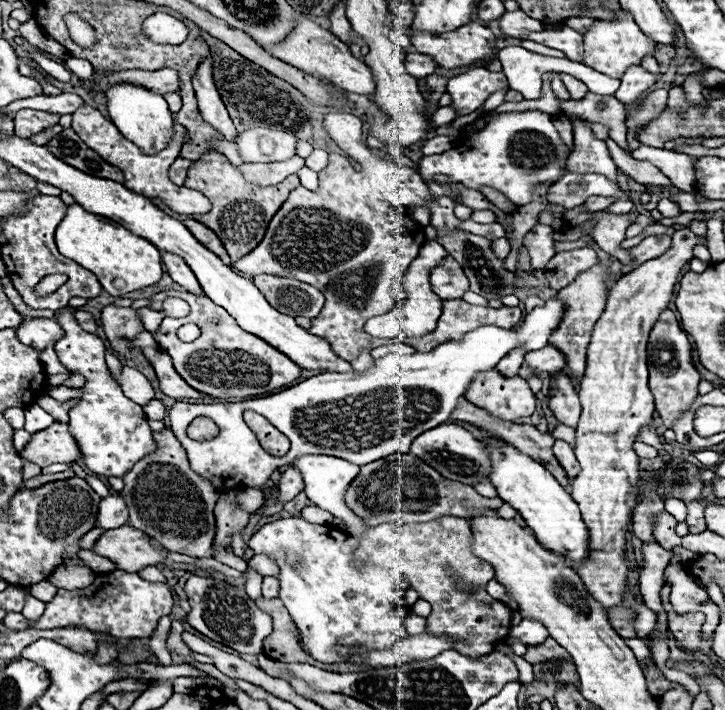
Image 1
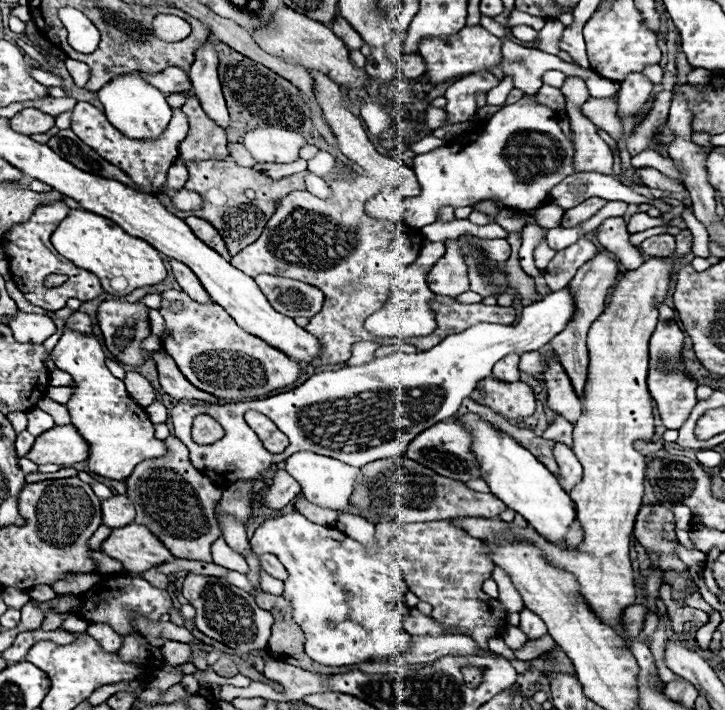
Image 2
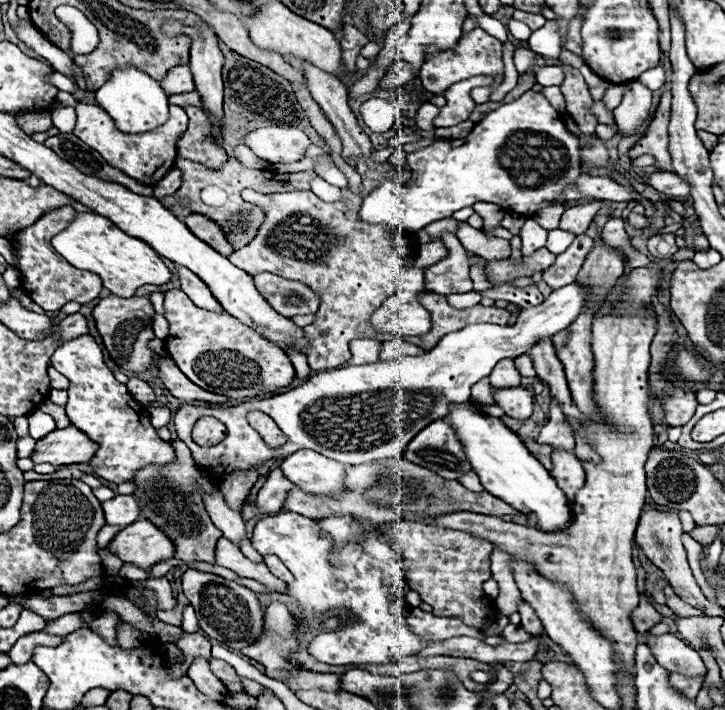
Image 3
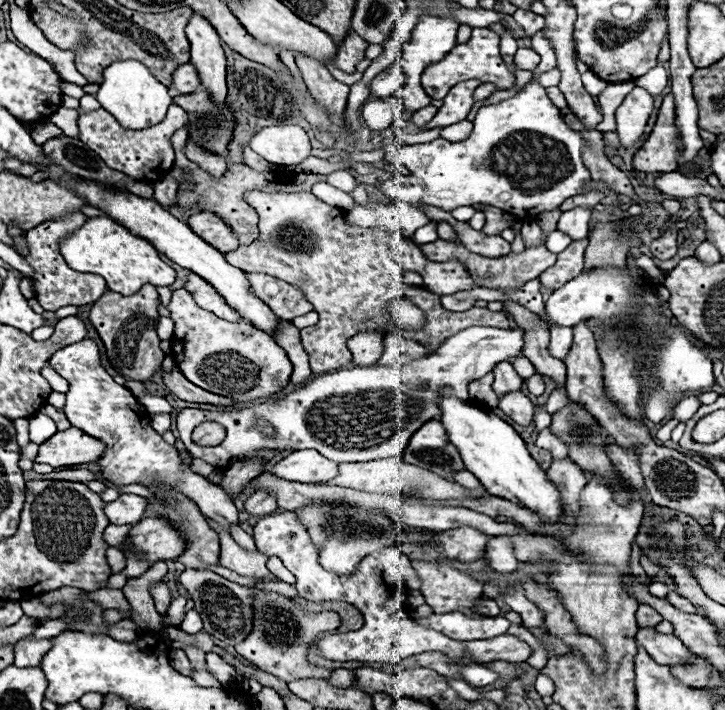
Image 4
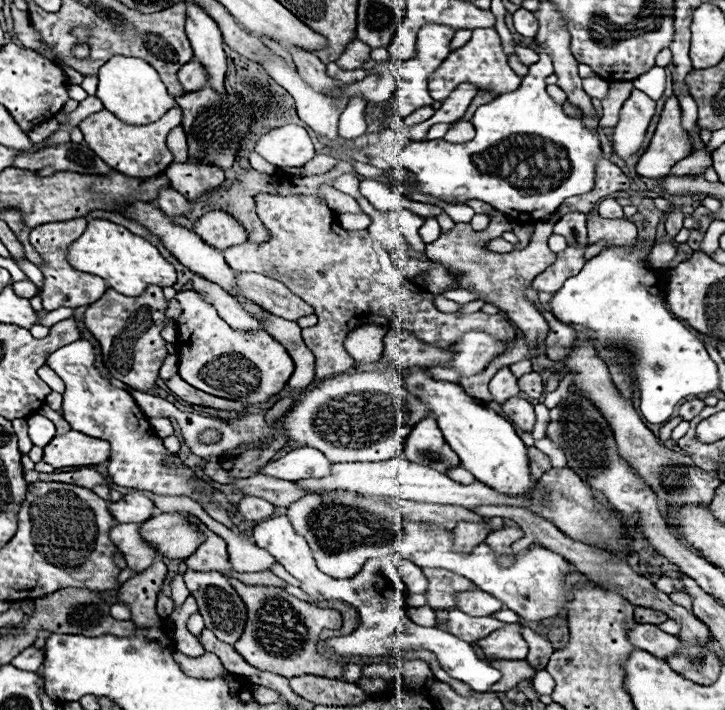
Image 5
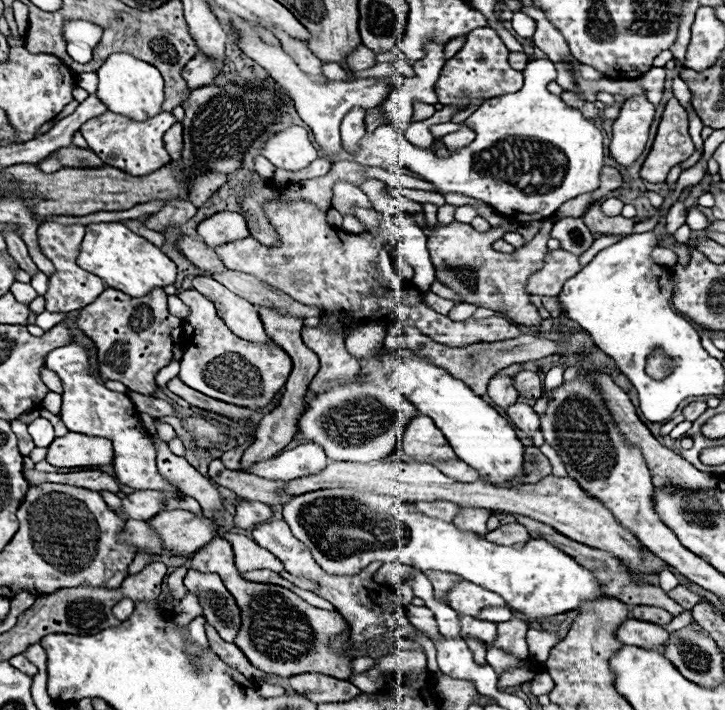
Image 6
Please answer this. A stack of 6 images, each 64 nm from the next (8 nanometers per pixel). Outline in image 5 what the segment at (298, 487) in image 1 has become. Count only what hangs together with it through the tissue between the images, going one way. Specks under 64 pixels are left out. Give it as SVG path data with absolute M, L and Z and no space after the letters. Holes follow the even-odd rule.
M244 496L238 504L238 512L244 516L244 520L264 520L264 518L270 518L272 512L274 512L274 506L264 500L264 498L258 498L258 496Z

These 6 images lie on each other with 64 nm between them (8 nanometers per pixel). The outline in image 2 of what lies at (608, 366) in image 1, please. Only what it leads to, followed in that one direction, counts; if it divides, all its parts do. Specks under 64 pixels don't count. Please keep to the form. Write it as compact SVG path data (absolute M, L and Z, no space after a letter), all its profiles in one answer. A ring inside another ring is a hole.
M682 230L680 234L676 234L676 250L668 258L650 258L640 268L628 270L624 274L624 278L620 278L620 282L614 286L612 298L610 298L604 314L590 328L590 334L588 334L590 366L588 366L588 378L586 378L586 386L584 386L584 394L582 394L584 412L574 426L574 446L572 446L574 454L578 456L580 464L584 466L584 476L578 482L578 486L574 486L570 492L570 498L576 502L578 520L584 528L582 544L576 550L564 550L564 548L560 550L558 546L552 546L550 542L542 540L542 536L538 536L532 528L518 528L514 524L508 524L502 520L490 520L490 518L456 518L454 520L460 528L470 532L470 536L474 536L474 538L494 540L498 532L510 532L514 538L524 538L524 540L530 540L532 544L540 546L544 556L554 566L566 568L568 572L572 572L576 576L576 580L580 582L580 592L586 598L586 602L590 604L590 608L594 608L594 612L598 612L598 616L602 620L606 620L606 624L610 624L626 642L630 642L630 638L624 636L624 630L620 626L620 612L622 612L622 608L636 602L634 572L632 572L628 552L630 552L630 536L632 536L632 528L636 522L636 514L638 514L638 508L642 506L644 470L646 470L644 456L638 454L632 444L636 440L648 442L654 436L654 418L652 418L654 406L652 406L652 396L646 386L648 340L656 328L658 306L664 302L664 298L670 290L674 260L684 258L690 250L692 250L692 234L690 234L690 230Z

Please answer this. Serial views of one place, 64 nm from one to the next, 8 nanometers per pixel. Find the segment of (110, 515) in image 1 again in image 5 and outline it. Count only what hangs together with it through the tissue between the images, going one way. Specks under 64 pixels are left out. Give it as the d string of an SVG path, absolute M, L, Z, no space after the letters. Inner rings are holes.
M126 494L118 502L110 504L110 514L118 524L140 524L152 516L154 502L144 494Z

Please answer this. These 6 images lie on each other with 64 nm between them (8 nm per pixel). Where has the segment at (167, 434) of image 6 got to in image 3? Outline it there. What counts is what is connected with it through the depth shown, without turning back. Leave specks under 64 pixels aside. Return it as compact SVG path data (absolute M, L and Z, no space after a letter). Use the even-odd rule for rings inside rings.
M166 406L164 408L148 408L148 412L150 412L154 428L162 428L162 426L166 426L170 422L170 414L172 412Z

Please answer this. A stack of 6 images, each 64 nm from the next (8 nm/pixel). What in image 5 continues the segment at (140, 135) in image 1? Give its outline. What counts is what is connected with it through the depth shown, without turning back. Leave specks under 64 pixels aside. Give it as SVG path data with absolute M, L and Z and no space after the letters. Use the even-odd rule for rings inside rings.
M114 56L100 68L98 78L100 78L100 84L98 84L96 96L102 100L104 108L124 124L130 124L130 126L152 124L176 104L174 98L166 92L166 86L160 82L158 72L140 58Z

